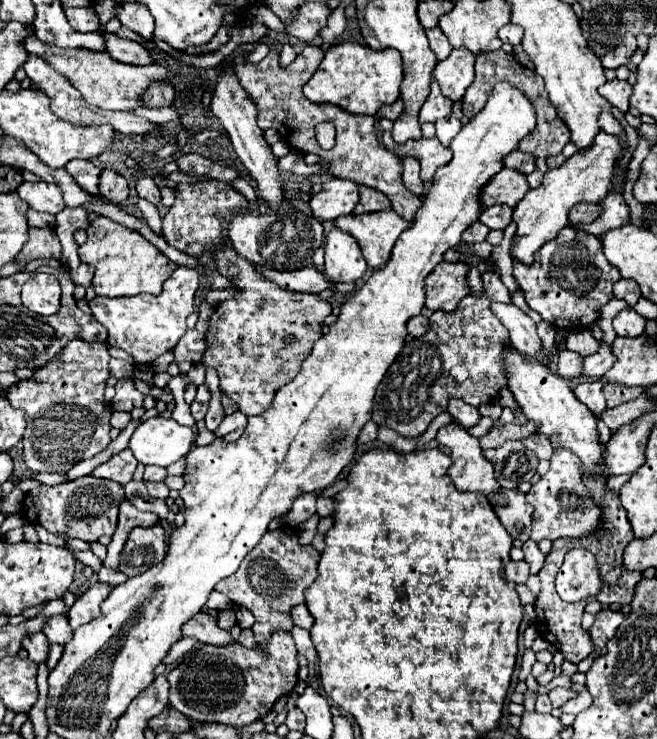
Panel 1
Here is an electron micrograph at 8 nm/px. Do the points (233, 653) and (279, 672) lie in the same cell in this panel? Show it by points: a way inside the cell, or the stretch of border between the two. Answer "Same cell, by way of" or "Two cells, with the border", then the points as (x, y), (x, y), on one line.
Same cell, by way of (256, 660)

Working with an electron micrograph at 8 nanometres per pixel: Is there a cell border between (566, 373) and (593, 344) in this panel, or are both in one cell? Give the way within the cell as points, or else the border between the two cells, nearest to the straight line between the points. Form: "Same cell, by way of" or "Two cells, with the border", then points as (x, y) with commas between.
Two cells, with the border (562, 346), (564, 348), (570, 349), (571, 351), (575, 351), (575, 353), (579, 353), (579, 355), (582, 355), (584, 358)

